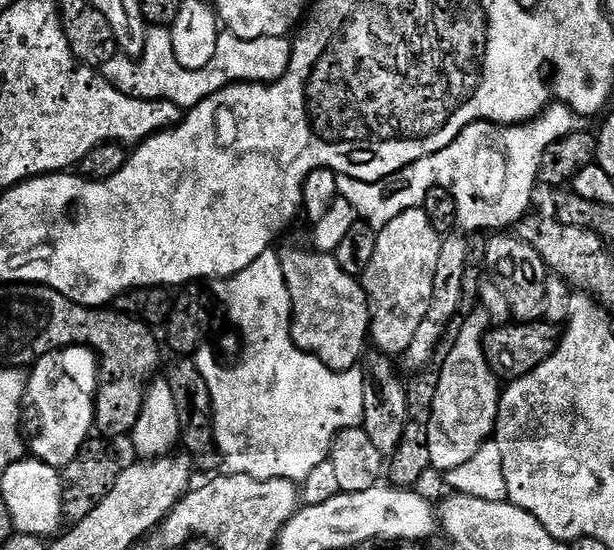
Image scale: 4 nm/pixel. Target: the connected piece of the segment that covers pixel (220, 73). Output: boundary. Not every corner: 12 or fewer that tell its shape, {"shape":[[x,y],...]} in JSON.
{"shape":[[223,31],[201,70],[183,68],[172,32],[101,68],[117,92],[183,111],[235,83],[289,70],[288,38]]}

